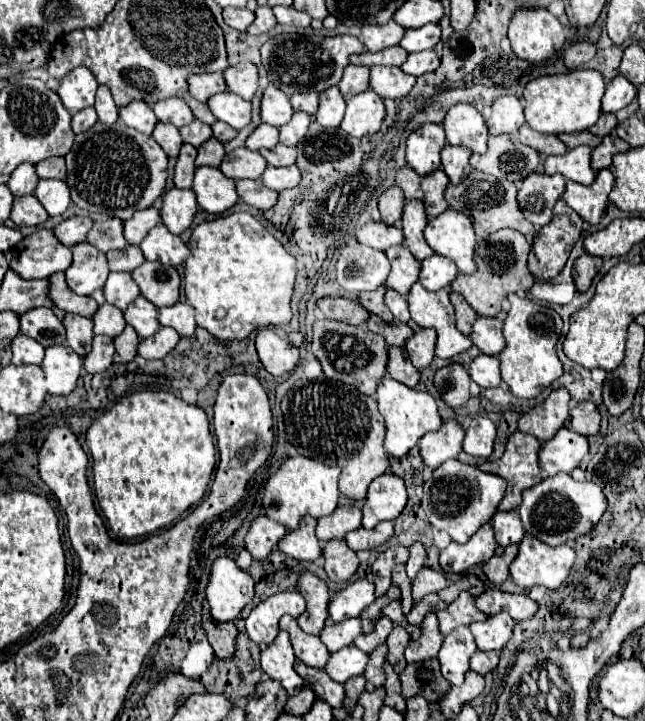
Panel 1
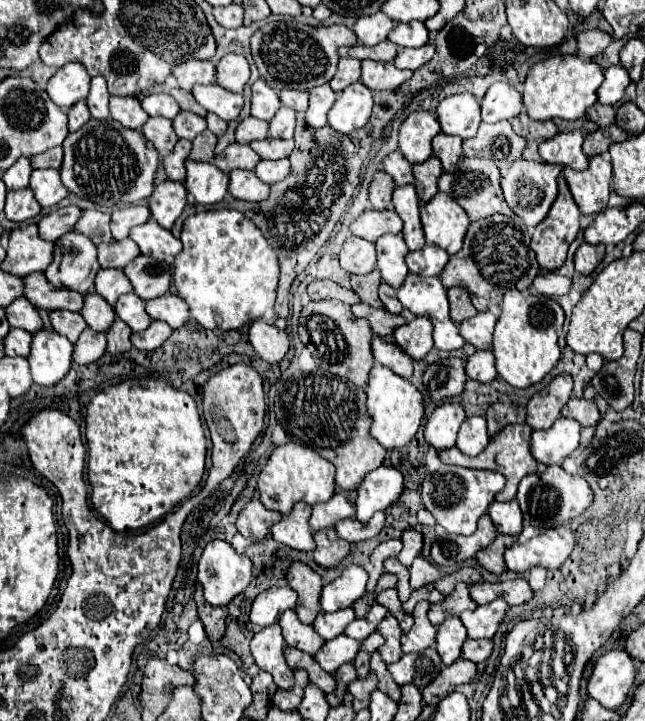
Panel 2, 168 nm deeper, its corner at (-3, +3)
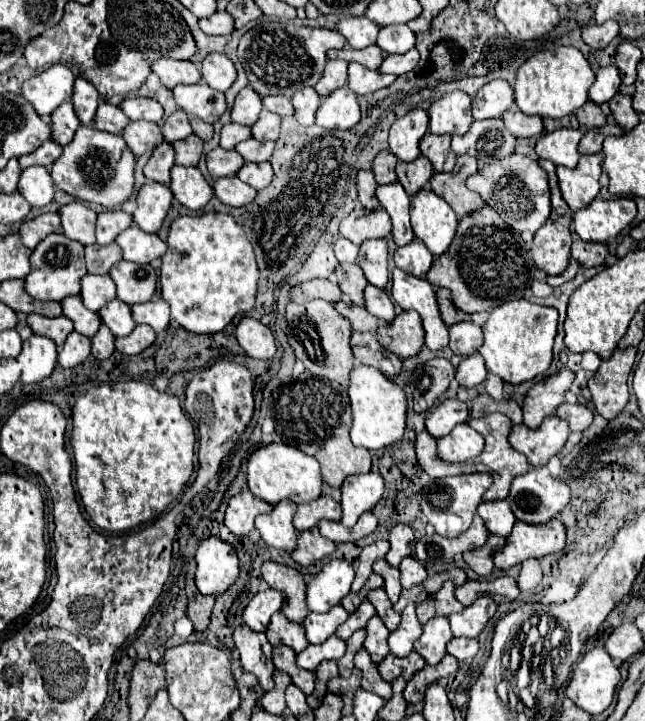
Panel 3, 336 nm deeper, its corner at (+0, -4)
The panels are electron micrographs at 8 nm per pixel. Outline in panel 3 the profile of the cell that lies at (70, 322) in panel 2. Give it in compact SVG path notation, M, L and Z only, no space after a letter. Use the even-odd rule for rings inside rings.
M29 314L27 316L27 324L35 334L47 336L51 338L57 346L61 346L67 338L67 334L73 330L73 322L65 316L57 316L57 318L45 318L41 314Z

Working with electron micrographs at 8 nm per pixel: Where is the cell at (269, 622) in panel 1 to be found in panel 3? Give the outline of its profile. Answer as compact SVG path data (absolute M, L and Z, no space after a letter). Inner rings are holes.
M267 588L263 592L257 592L243 610L243 622L255 632L265 632L271 614L279 612L281 606L283 606L283 596L277 590Z

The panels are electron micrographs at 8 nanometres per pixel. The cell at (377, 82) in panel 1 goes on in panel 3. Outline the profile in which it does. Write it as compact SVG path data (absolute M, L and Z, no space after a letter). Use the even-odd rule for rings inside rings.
M355 62L349 64L349 70L347 70L347 86L355 92L355 94L369 94L369 92L375 92L379 88L385 88L389 86L395 76L393 74L381 74L379 70L367 70L365 66L359 66Z

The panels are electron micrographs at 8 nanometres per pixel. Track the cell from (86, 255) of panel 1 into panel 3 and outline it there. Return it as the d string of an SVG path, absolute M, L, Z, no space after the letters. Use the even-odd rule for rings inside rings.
M53 232L47 238L43 238L35 250L29 256L31 272L25 276L25 292L41 302L47 300L63 300L67 296L75 296L81 290L81 278L87 274L85 262L83 262L83 246L75 240L69 240L67 236Z

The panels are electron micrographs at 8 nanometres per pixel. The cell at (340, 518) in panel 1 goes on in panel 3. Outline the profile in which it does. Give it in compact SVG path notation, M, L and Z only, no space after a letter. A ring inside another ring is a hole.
M319 496L317 500L297 504L297 512L293 518L293 526L301 530L315 528L319 520L339 520L341 518L341 506L331 496Z

